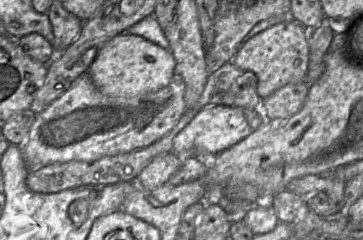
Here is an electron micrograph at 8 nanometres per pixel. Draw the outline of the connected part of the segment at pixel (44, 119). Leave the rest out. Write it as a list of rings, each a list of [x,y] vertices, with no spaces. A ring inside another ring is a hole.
[[[87,72],[81,74],[60,97],[36,117],[24,141],[18,144],[28,170],[53,163],[92,162],[106,156],[147,147],[162,138],[186,110],[185,82],[174,73],[169,84],[135,97],[103,94]]]

